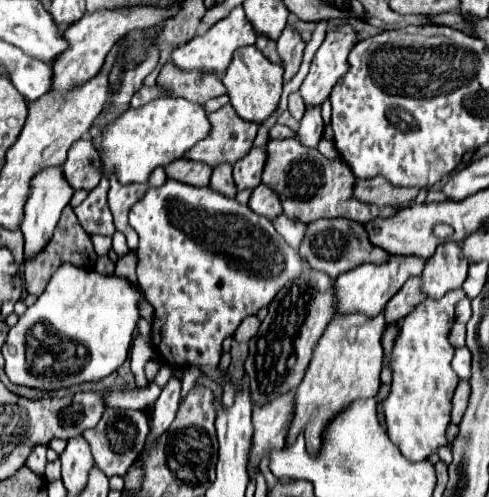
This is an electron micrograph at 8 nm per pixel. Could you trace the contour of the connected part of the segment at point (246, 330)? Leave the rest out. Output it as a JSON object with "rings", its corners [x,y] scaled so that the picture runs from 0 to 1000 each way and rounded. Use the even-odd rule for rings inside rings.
{"rings":[[[505,636],[497,648],[493,648],[493,656],[485,660],[485,668],[481,668],[481,684],[485,688],[509,688],[517,676],[521,676],[521,668],[530,664],[530,644],[526,644],[526,636]]]}

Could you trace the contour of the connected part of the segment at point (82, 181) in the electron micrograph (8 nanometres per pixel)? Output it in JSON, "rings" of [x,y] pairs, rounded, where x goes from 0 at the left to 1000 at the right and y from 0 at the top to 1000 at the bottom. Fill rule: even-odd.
{"rings":[[[157,282],[153,294],[145,294],[141,314],[133,322],[129,354],[145,370],[149,382],[178,382],[194,378],[207,362],[207,342],[202,342],[202,310],[190,298],[190,286],[178,282]]]}

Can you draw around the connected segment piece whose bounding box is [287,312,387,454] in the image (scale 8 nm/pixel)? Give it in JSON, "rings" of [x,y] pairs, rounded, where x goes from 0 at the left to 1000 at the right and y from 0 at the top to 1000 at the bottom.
{"rings":[[[783,628],[759,644],[742,632],[718,636],[685,636],[665,660],[652,692],[644,696],[636,732],[624,748],[620,769],[607,781],[607,813],[603,841],[595,849],[595,865],[587,877],[587,893],[595,893],[611,869],[624,873],[628,905],[636,913],[652,909],[656,873],[673,845],[710,821],[730,801],[763,801],[775,785],[775,748],[783,740],[783,696],[779,680],[791,660]]]}

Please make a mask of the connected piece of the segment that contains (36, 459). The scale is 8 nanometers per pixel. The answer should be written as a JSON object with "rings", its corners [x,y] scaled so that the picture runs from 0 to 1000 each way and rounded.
{"rings":[[[72,897],[67,905],[63,905],[63,918],[59,918],[59,926],[55,926],[55,942],[63,946],[63,950],[72,950],[76,958],[88,958],[92,962],[92,934],[96,934],[96,926],[92,926],[92,897]]]}

